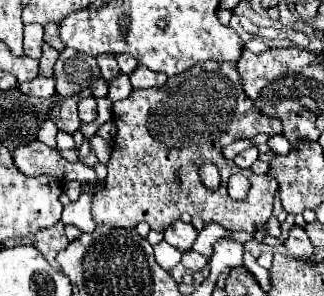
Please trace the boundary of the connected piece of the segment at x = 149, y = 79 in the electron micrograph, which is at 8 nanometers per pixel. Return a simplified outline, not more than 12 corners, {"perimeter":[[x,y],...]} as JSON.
{"perimeter":[[137,67],[129,79],[133,89],[161,87],[167,77]]}

